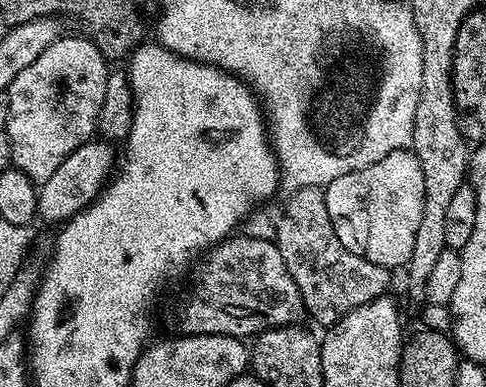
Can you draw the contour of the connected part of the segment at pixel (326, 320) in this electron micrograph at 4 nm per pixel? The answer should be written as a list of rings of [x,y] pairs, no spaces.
[[[304,187],[300,191],[289,194],[285,198],[286,210],[282,218],[278,217],[276,244],[280,255],[284,255],[284,263],[288,263],[288,271],[296,283],[302,296],[302,307],[322,324],[322,327],[335,325],[336,322],[348,315],[348,311],[356,311],[364,303],[372,303],[372,299],[387,296],[390,285],[391,270],[384,265],[377,265],[344,247],[332,227],[332,219],[328,215],[328,203],[325,192],[319,187]]]

